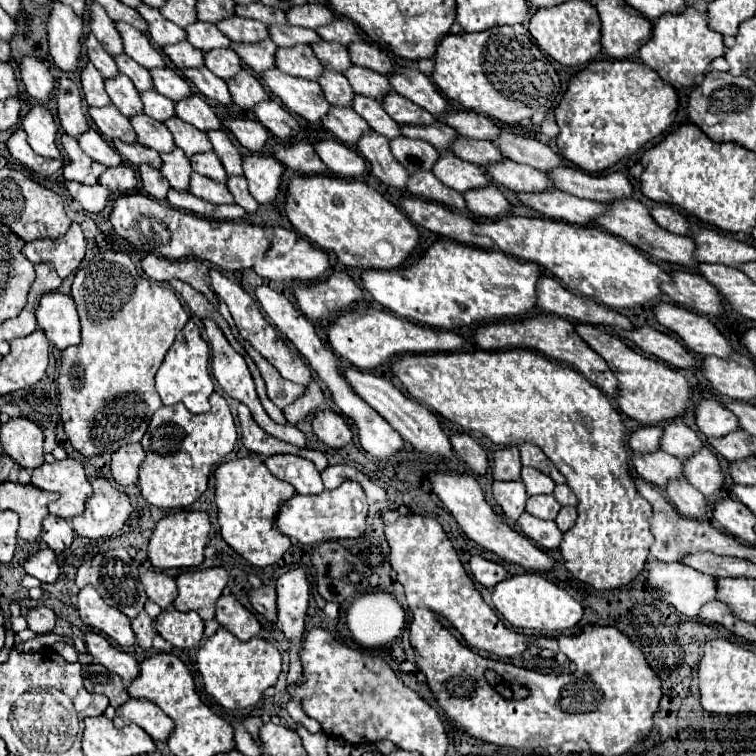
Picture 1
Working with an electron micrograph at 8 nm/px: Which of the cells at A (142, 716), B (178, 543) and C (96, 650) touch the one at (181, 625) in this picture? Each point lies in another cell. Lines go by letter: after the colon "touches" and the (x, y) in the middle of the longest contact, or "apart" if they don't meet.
A: apart
B: apart
C: apart

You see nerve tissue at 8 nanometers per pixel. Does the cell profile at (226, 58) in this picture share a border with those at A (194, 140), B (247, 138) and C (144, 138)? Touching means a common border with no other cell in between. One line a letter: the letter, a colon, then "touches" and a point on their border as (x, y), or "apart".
A: apart
B: apart
C: apart

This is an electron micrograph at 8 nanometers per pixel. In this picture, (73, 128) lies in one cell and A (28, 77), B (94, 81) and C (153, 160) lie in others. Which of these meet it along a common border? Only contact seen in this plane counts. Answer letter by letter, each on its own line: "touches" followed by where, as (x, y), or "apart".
A: touches (55, 87)
B: touches (81, 93)
C: apart

